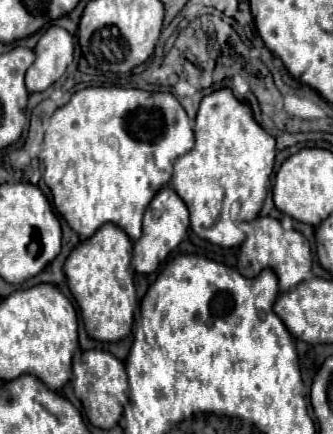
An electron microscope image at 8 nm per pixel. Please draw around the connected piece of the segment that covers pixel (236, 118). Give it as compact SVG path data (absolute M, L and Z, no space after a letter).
M230 88L202 98L194 120L194 138L194 148L174 162L172 188L186 202L190 226L200 238L222 248L240 246L244 242L240 222L254 220L264 204L274 170L276 140L256 122L252 106L238 100Z

